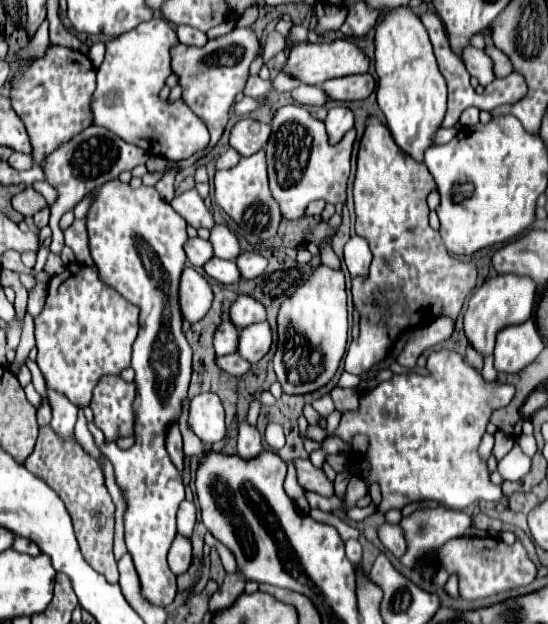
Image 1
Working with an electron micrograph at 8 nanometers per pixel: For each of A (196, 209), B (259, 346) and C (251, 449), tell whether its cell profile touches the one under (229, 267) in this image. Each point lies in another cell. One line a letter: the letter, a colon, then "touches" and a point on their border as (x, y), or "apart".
A: apart
B: apart
C: apart

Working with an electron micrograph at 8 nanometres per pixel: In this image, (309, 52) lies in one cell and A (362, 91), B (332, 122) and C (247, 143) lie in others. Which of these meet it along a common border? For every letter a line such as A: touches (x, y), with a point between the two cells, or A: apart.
A: touches (343, 76)
B: apart
C: apart

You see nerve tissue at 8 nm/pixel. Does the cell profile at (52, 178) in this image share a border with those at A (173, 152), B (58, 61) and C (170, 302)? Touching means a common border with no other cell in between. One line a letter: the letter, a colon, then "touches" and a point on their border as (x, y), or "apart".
A: touches (121, 138)
B: touches (64, 143)
C: touches (103, 184)

